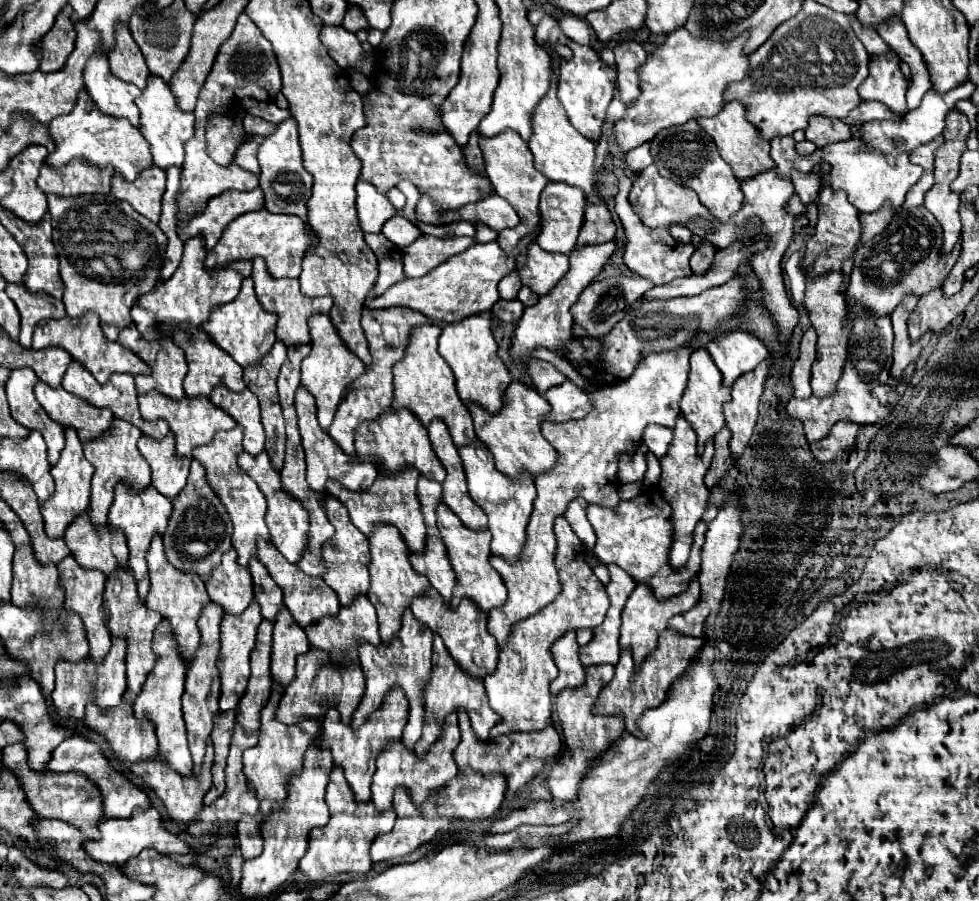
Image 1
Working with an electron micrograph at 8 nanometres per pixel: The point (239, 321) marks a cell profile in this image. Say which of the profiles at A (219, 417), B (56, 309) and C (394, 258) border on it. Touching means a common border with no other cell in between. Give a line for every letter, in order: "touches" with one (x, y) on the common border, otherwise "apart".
A: apart
B: apart
C: apart

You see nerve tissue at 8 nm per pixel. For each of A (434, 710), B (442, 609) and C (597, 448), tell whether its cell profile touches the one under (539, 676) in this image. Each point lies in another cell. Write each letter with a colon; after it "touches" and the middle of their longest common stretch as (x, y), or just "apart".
A: touches (491, 707)
B: touches (495, 664)
C: touches (558, 578)

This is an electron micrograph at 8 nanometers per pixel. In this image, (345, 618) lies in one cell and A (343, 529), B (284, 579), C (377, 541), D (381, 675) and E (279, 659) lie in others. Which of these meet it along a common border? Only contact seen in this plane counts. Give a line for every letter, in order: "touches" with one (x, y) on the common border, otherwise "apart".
A: touches (353, 599)
B: touches (324, 617)
C: touches (376, 616)
D: touches (368, 642)
E: touches (307, 638)

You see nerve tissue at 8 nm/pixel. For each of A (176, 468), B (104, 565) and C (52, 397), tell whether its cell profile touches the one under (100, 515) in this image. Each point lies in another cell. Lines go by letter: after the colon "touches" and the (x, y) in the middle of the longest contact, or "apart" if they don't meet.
A: touches (144, 458)
B: touches (92, 520)
C: touches (101, 434)

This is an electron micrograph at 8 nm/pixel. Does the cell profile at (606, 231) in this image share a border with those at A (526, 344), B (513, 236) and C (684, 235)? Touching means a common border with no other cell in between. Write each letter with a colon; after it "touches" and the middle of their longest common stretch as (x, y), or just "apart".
A: touches (596, 243)
B: apart
C: apart

